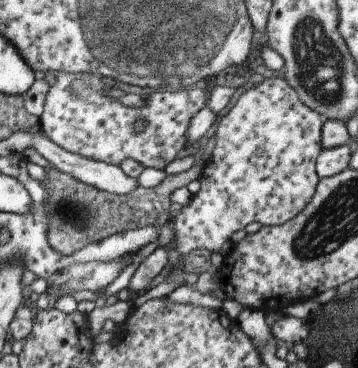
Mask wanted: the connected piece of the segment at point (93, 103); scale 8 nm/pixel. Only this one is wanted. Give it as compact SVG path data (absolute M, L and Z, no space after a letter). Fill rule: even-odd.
M57 72L54 84L49 88L44 104L44 112L39 116L39 124L41 132L46 135L48 140L54 142L62 151L68 151L72 154L79 154L90 160L98 160L106 164L114 164L119 166L122 160L136 160L143 164L145 168L164 169L172 161L177 159L177 154L188 144L188 128L190 128L190 119L197 114L202 108L207 106L208 93L205 89L197 85L192 88L179 88L174 92L154 92L143 94L142 97L146 101L143 107L127 107L120 100L114 100L110 96L106 96L106 90L109 89L104 82L102 76L98 74L83 74L90 80L92 84L92 96L88 100L82 98L74 98L68 92L68 84L74 80L75 73ZM144 118L144 128L142 130L134 130L136 122Z

